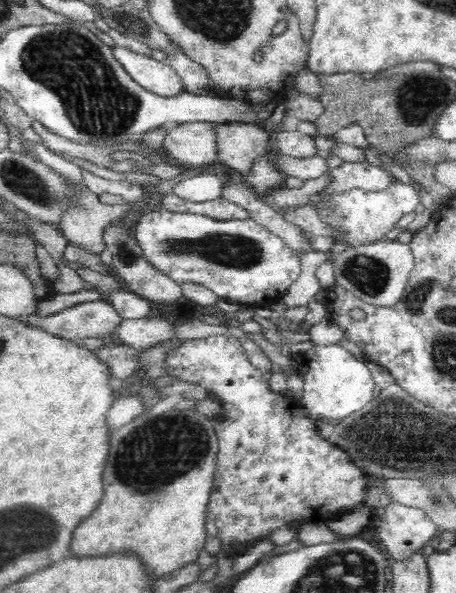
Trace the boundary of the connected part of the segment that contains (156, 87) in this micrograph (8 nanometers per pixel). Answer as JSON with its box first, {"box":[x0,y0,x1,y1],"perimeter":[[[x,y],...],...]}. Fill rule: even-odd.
{"box":[111,45,186,97],"perimeter":[[[117,45],[111,47],[111,51],[135,82],[147,91],[161,97],[177,97],[186,92],[186,84],[169,63]]]}

